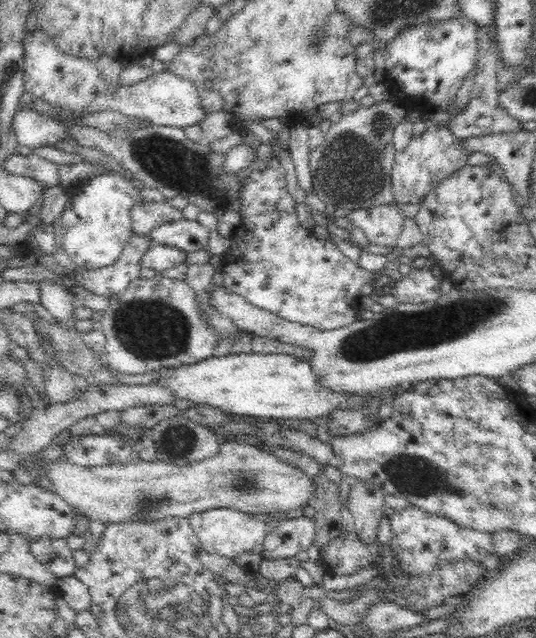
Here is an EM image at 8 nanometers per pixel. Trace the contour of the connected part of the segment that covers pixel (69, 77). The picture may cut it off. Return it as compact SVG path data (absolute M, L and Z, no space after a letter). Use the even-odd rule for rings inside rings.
M39 27L32 34L23 38L24 90L32 92L52 106L61 106L66 115L74 112L100 112L115 110L120 114L143 118L156 126L174 126L186 128L199 124L208 114L200 105L199 90L195 84L182 80L170 71L154 73L136 84L124 86L118 82L113 87L100 77L97 60L74 57L66 54Z

